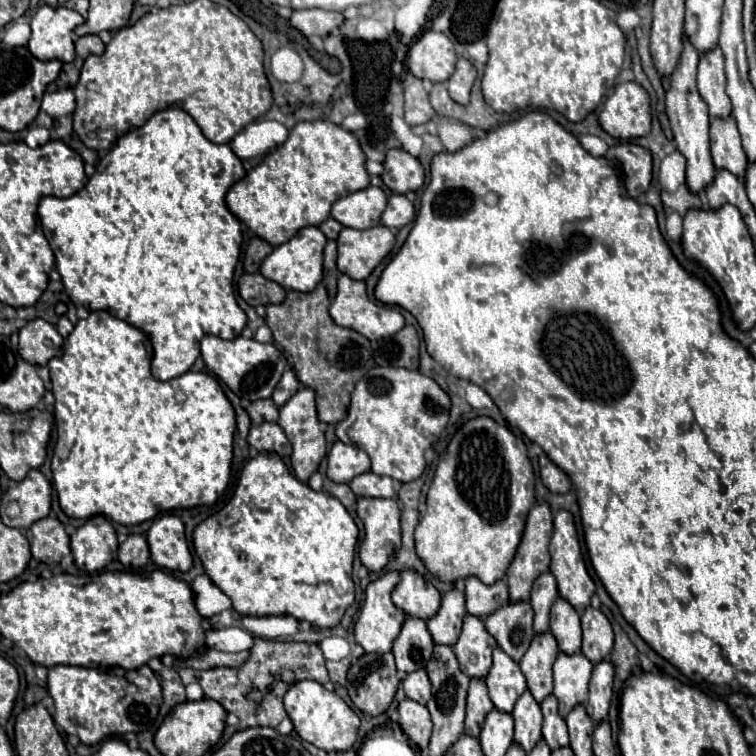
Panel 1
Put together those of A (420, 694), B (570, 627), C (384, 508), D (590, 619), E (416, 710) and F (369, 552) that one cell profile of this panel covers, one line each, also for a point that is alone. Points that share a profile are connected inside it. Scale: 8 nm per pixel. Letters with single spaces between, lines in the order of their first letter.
A
B
C F
D
E

